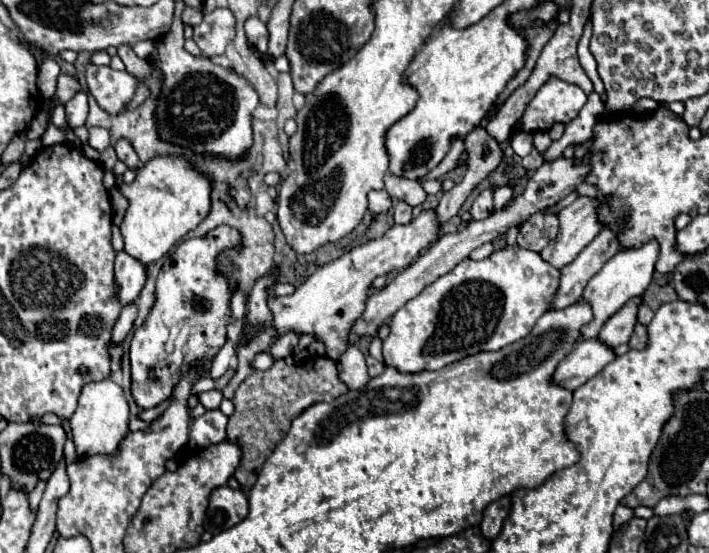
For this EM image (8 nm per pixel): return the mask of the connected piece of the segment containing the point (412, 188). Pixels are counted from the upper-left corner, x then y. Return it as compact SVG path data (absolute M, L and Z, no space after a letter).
M386 175L384 177L384 189L390 193L390 197L406 201L408 205L422 205L426 199L426 193L422 189L422 185L418 181L410 181L404 177L396 177L396 175Z

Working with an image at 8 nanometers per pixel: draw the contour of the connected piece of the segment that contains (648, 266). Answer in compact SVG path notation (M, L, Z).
M650 241L648 245L644 245L640 249L620 251L588 281L588 285L586 285L584 293L582 293L582 301L592 307L594 319L580 329L580 341L584 341L584 339L596 339L598 333L600 333L600 329L602 329L602 325L618 309L622 309L630 299L640 297L646 291L646 287L650 285L650 279L654 275L656 257L658 257L658 245L656 245L656 241Z

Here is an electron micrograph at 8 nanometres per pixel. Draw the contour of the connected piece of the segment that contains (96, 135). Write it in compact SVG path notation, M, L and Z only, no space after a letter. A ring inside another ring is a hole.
M90 127L88 129L88 145L96 151L104 151L110 145L110 133L102 127Z

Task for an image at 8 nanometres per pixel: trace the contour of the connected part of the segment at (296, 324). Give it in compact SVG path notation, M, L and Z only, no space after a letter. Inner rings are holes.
M422 211L408 225L394 225L382 237L354 247L342 257L316 269L296 291L288 297L268 297L272 311L272 327L278 337L294 331L296 335L314 335L326 345L326 355L338 361L348 347L348 335L354 321L362 315L368 299L368 287L378 275L406 269L416 255L438 237L440 225L434 211Z

